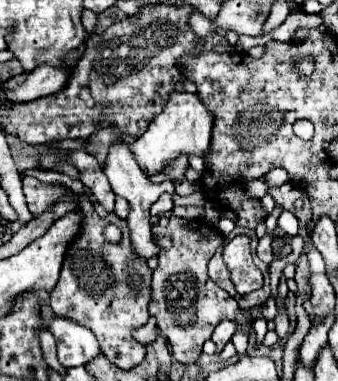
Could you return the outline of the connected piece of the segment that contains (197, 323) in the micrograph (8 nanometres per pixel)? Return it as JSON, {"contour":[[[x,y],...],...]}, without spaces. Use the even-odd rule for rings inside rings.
{"contour":[[[170,217],[164,229],[156,229],[156,235],[168,235],[172,247],[162,247],[158,257],[158,267],[152,277],[152,303],[150,313],[156,315],[160,331],[166,335],[172,357],[180,363],[196,363],[202,345],[210,339],[214,327],[228,317],[234,317],[238,303],[224,289],[220,289],[206,273],[206,265],[220,247],[220,231],[204,221],[188,221],[180,217]],[[200,297],[200,301],[198,301]]]}

